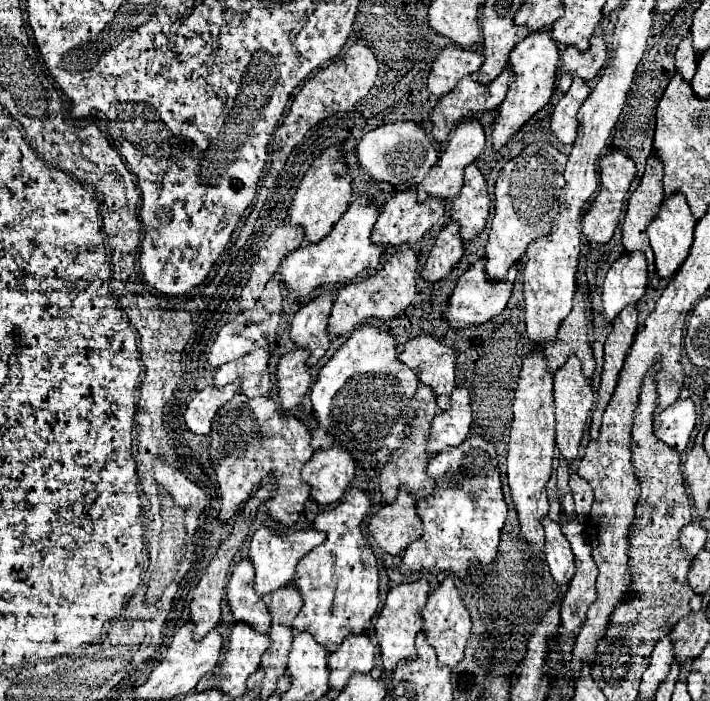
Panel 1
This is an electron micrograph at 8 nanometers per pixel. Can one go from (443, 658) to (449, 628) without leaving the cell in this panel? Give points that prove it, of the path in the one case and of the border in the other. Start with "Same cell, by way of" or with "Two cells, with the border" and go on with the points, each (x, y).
Same cell, by way of (447, 643)

